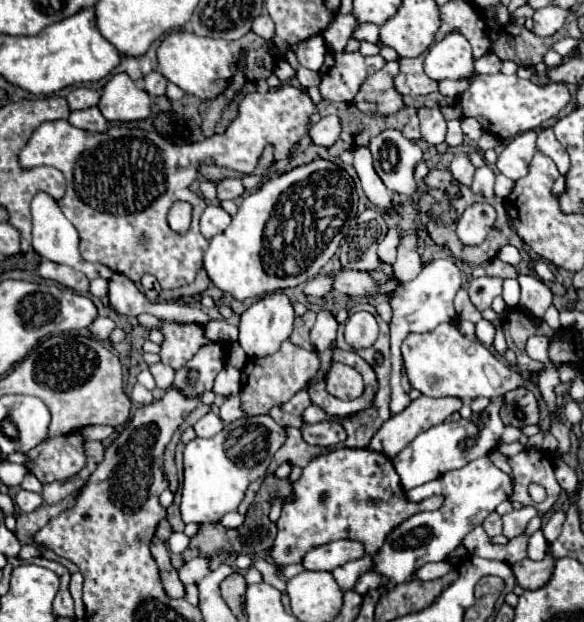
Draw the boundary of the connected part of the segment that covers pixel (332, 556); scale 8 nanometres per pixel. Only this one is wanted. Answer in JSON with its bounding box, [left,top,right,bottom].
[303,540,365,572]

